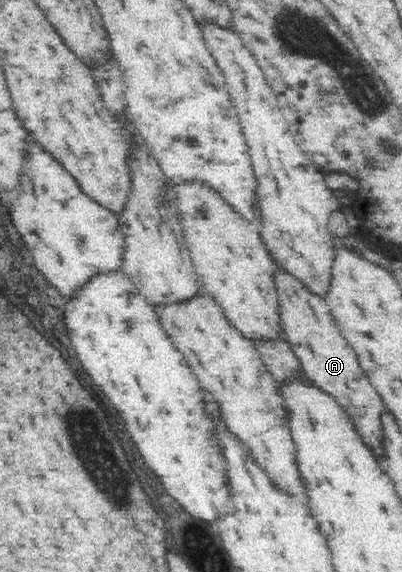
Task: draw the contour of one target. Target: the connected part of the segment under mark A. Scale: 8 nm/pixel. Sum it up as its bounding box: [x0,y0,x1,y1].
[274,260,384,450]

